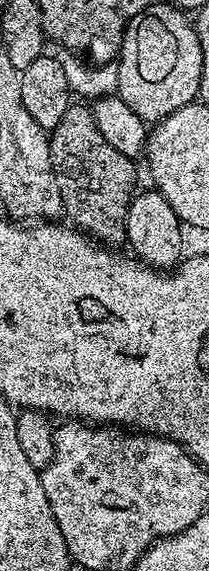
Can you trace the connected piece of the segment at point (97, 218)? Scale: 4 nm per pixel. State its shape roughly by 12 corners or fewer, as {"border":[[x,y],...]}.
{"border":[[71,102],[49,136],[69,222],[125,244],[135,160]]}

